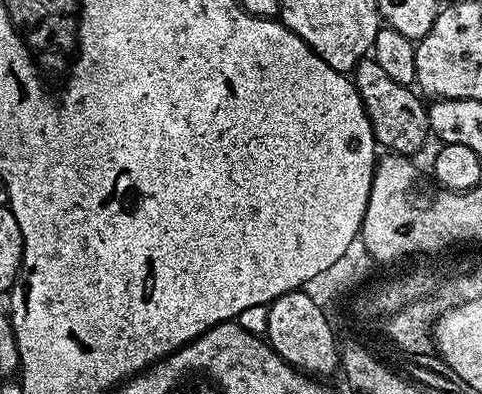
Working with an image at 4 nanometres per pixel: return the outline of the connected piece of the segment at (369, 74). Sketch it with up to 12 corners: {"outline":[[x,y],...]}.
{"outline":[[371,56],[351,77],[378,147],[430,141],[426,103]]}

